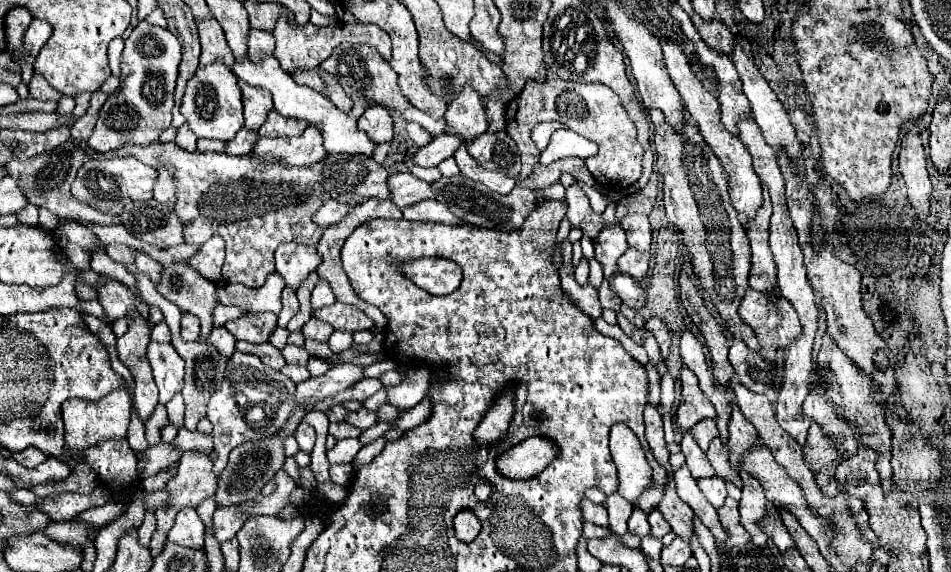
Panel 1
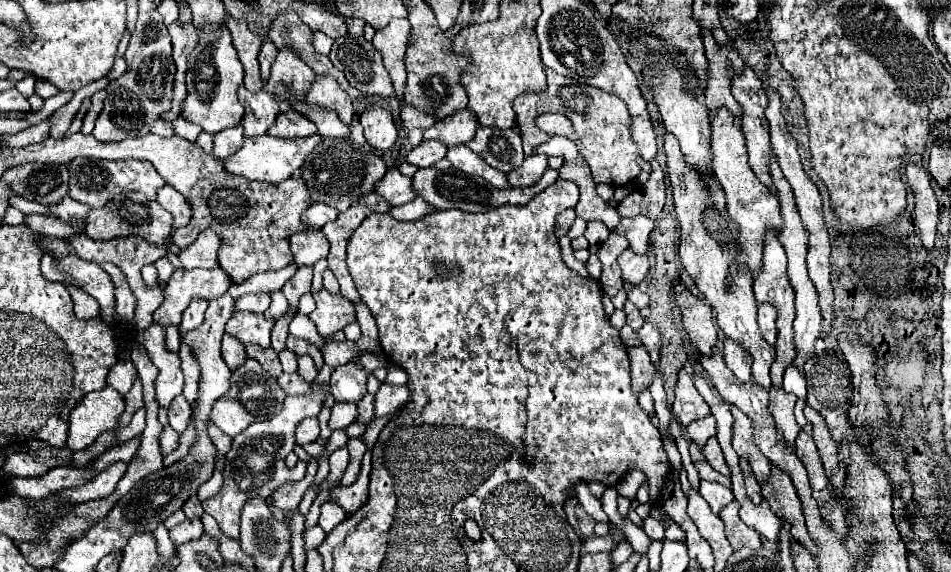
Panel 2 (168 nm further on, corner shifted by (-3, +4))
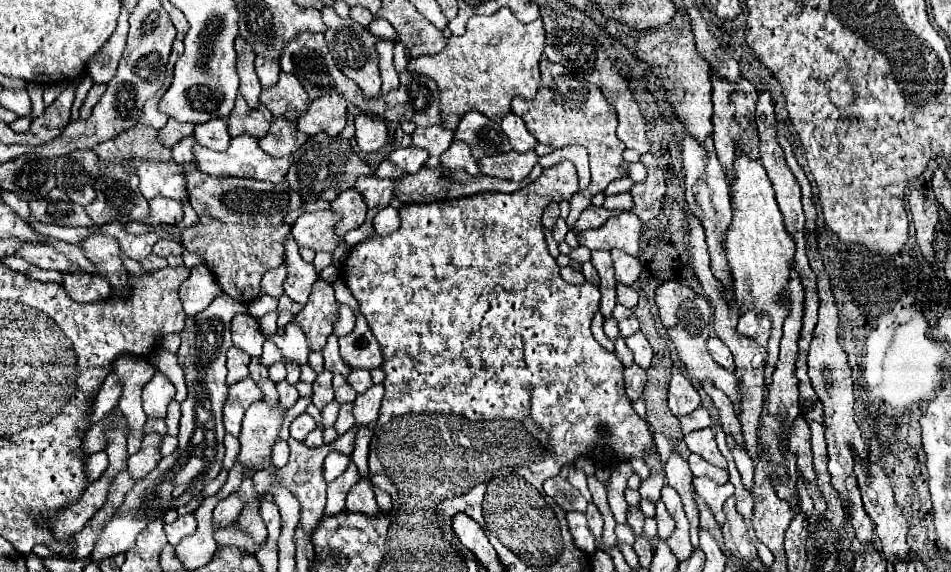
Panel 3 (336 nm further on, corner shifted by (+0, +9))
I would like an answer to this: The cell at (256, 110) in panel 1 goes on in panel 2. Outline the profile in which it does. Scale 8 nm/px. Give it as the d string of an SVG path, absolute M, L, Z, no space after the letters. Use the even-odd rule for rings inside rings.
M239 86L239 102L245 108L243 128L247 138L265 134L279 114L279 104L275 96L265 90L249 92L245 86Z

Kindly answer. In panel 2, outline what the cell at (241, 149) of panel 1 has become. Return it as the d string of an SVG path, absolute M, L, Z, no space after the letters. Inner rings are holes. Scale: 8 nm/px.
M235 126L235 128L227 128L223 130L221 134L215 134L213 136L213 154L217 154L219 158L229 158L233 156L245 142L245 134L243 134L243 126Z

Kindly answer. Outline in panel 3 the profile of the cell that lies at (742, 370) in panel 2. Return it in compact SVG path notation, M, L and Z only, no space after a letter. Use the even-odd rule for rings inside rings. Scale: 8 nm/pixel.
M710 337L708 343L706 343L706 347L708 347L712 359L714 359L720 367L724 367L724 369L728 369L728 371L734 371L734 369L736 369L736 367L734 367L734 361L732 361L732 355L728 353L728 347L726 347L722 341L716 341L716 337Z

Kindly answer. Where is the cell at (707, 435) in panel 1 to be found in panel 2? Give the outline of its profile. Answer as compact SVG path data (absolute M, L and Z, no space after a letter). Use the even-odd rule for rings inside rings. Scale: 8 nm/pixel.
M705 416L703 420L695 420L687 426L687 434L693 442L697 442L699 446L703 446L707 442L707 438L715 436L717 432L717 426L715 426L715 418L711 416Z

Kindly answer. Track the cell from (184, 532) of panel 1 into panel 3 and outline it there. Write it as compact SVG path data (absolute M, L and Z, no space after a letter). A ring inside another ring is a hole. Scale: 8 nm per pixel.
M194 515L176 517L176 521L164 525L164 531L166 531L168 543L170 545L178 545L184 537L194 535L194 531L196 531L196 519L194 519Z

